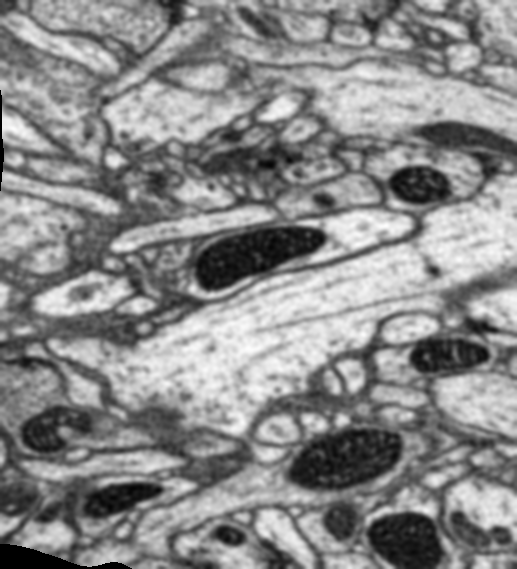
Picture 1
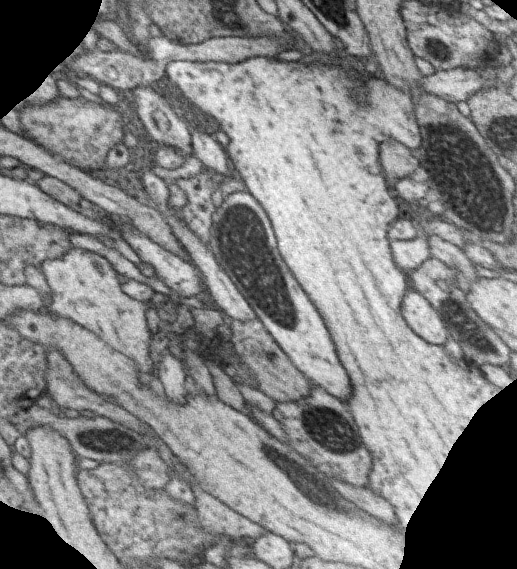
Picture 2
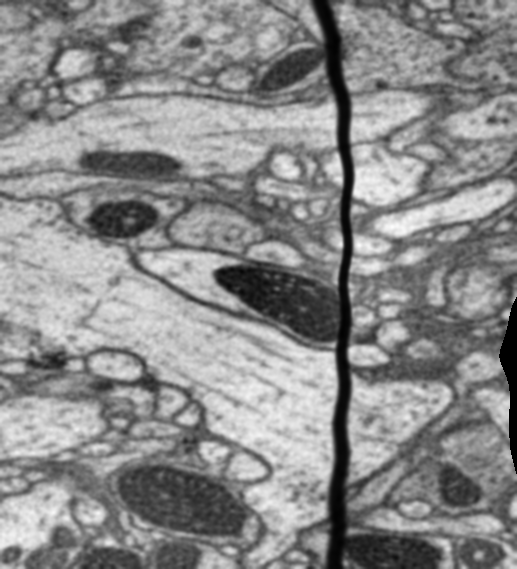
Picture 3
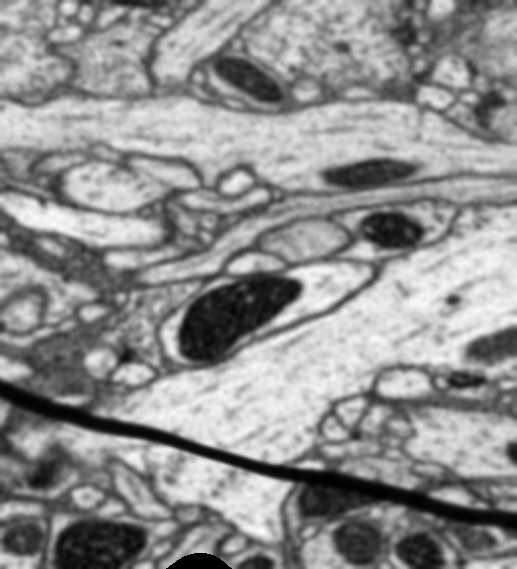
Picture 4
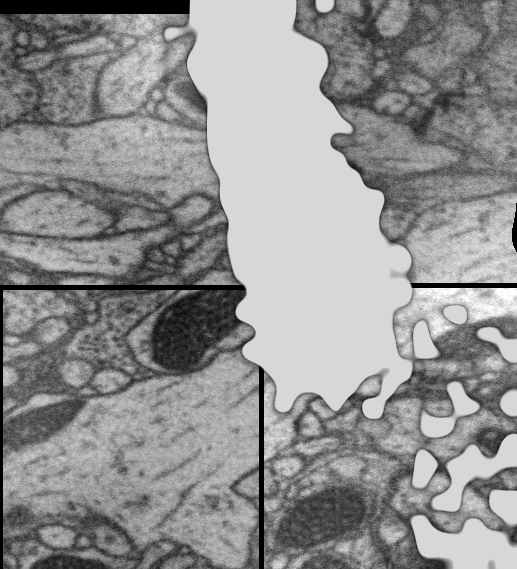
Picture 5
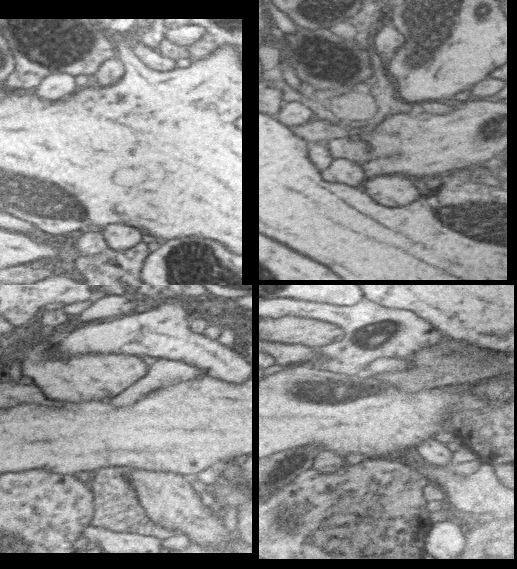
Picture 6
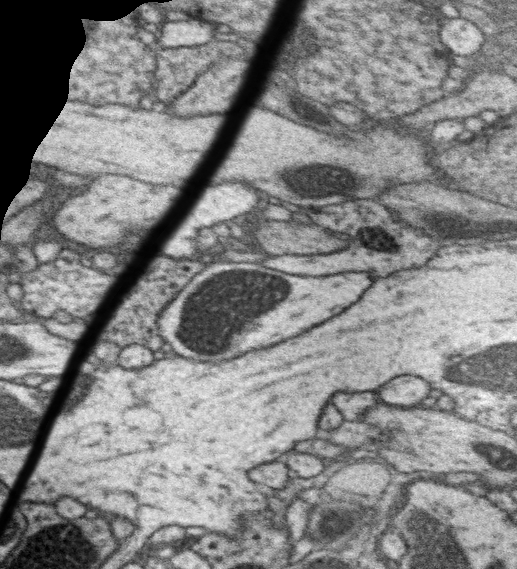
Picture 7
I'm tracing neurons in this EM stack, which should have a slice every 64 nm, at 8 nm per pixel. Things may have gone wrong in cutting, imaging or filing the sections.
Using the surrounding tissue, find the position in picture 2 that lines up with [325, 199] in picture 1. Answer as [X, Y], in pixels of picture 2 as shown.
[272, 357]

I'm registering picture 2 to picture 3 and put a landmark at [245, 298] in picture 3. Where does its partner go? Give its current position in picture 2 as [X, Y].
[283, 288]

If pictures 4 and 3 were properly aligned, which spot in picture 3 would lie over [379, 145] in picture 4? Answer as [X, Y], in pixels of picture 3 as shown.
[146, 138]

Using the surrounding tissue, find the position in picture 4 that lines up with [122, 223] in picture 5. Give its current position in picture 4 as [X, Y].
[162, 199]

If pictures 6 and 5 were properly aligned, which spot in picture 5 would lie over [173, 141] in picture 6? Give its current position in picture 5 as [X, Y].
[170, 472]

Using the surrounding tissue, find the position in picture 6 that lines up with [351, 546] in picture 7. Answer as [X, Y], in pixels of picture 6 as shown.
[342, 36]

